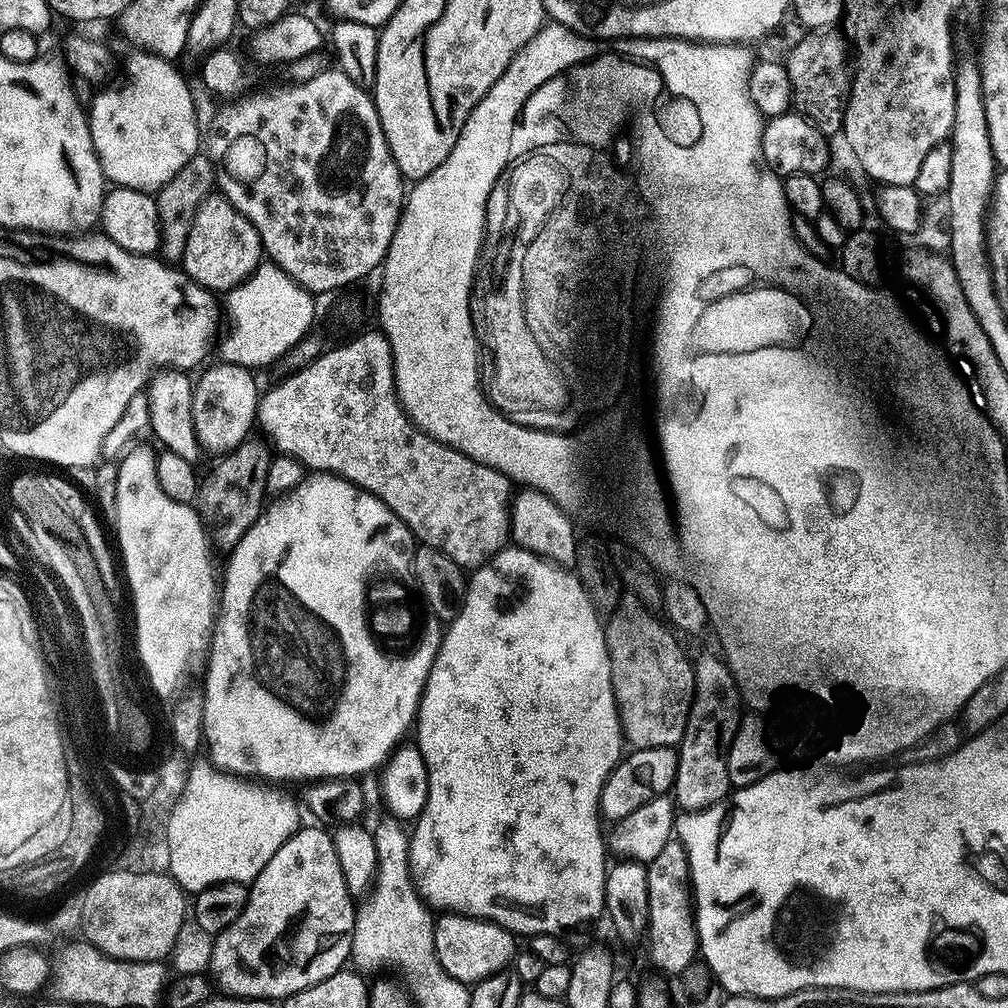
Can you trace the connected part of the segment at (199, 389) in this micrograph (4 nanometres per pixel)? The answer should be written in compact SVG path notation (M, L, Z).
M216 363L214 368L208 368L200 376L200 381L195 381L193 392L193 422L194 426L200 426L196 432L197 440L205 453L220 452L227 454L249 437L248 430L253 428L258 407L258 391L256 392L256 380L251 371L237 364Z

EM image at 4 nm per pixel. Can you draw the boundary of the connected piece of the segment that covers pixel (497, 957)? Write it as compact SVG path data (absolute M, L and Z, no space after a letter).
M449 911L448 916L440 914L435 917L434 950L442 970L450 974L458 982L475 986L494 972L503 971L513 963L518 951L517 937L506 931L502 926L493 924L491 920L482 920L467 914Z

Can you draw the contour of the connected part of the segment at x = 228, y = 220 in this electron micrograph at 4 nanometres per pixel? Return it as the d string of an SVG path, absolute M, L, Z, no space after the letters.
M213 194L198 206L186 250L182 270L190 280L198 282L213 294L225 293L240 284L262 262L262 245L258 230L222 194Z

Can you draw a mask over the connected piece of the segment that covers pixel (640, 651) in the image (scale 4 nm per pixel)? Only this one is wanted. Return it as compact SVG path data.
M628 591L607 617L604 629L620 729L633 749L670 748L679 745L686 730L686 718L696 693L694 660L676 641L677 633L644 605L642 597Z

